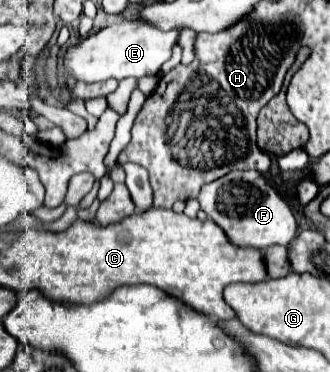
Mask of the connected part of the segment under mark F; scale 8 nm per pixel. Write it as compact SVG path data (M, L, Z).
M232 171L224 177L204 185L200 189L198 203L200 203L200 209L208 215L208 219L218 223L222 227L222 231L226 233L226 237L230 239L230 243L234 243L238 247L266 249L270 245L288 245L296 235L296 219L294 219L288 203L258 171Z

